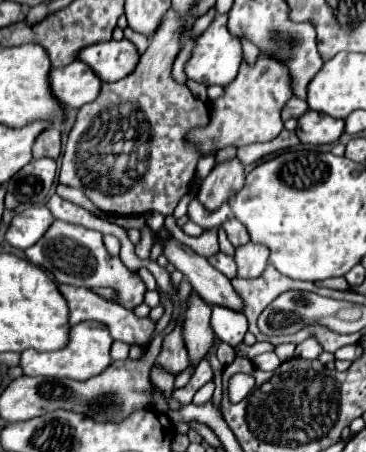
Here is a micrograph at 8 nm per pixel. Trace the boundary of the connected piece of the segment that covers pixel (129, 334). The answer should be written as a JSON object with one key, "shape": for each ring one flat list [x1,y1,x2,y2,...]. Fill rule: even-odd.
{"shape":[[59,285,59,291,63,293,63,297,67,299,69,303,69,311,71,311,71,317,69,321,73,325,81,323,81,321,99,321,103,325,109,327,111,331,111,337,117,339,117,341,123,341,127,345,139,345,139,347,149,347,151,339,153,339,153,333,155,333,155,321,145,317,137,317,131,309,125,309,123,305,117,305,115,301,107,301,99,295,95,295,93,291,89,291,87,287,71,287,71,285]]}

